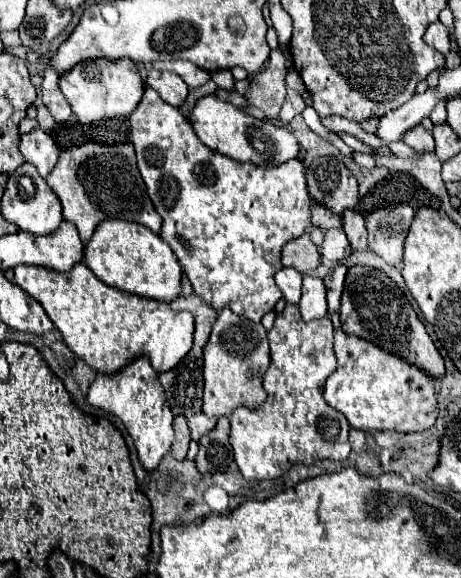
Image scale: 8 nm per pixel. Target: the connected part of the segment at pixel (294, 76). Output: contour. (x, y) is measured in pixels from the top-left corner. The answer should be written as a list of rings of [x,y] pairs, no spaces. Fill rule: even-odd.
[[[292,70],[286,74],[286,85],[288,88],[293,89],[300,94],[303,94],[306,91],[304,82],[296,70]]]

